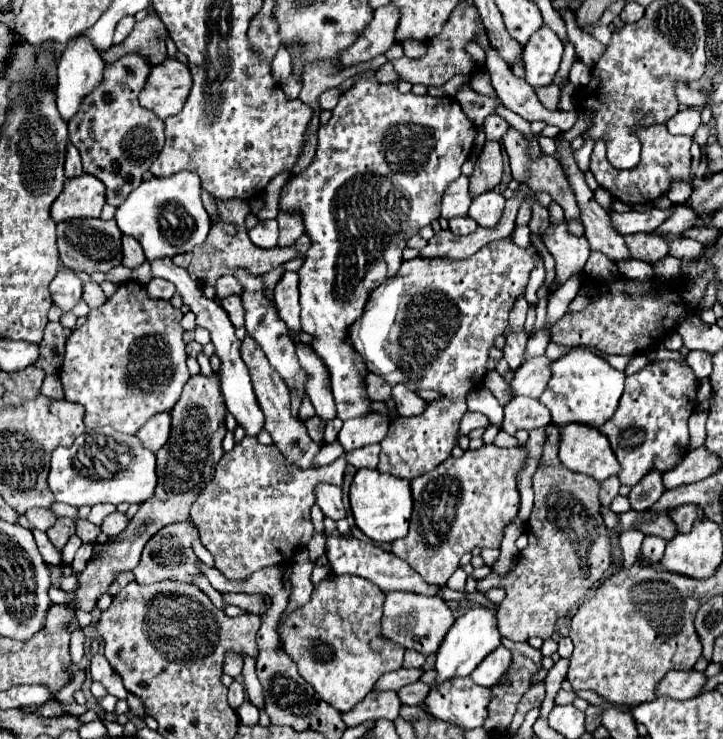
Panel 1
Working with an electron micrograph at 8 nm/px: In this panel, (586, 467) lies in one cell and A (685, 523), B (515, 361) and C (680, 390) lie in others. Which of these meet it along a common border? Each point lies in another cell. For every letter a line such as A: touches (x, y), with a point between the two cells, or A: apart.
A: apart
B: apart
C: touches (611, 449)

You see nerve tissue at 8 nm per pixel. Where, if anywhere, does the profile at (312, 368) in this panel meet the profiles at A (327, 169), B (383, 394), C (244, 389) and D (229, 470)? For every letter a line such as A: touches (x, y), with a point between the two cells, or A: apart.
A: touches (333, 400)
B: apart
C: apart
D: apart

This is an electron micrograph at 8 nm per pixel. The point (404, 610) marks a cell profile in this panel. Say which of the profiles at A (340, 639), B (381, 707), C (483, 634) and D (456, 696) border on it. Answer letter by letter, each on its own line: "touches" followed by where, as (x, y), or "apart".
A: touches (380, 628)
B: apart
C: touches (444, 636)
D: apart

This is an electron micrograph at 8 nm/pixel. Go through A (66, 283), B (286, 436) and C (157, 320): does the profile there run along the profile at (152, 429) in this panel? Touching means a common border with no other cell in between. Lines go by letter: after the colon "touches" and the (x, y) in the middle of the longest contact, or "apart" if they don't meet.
A: apart
B: apart
C: touches (150, 418)

